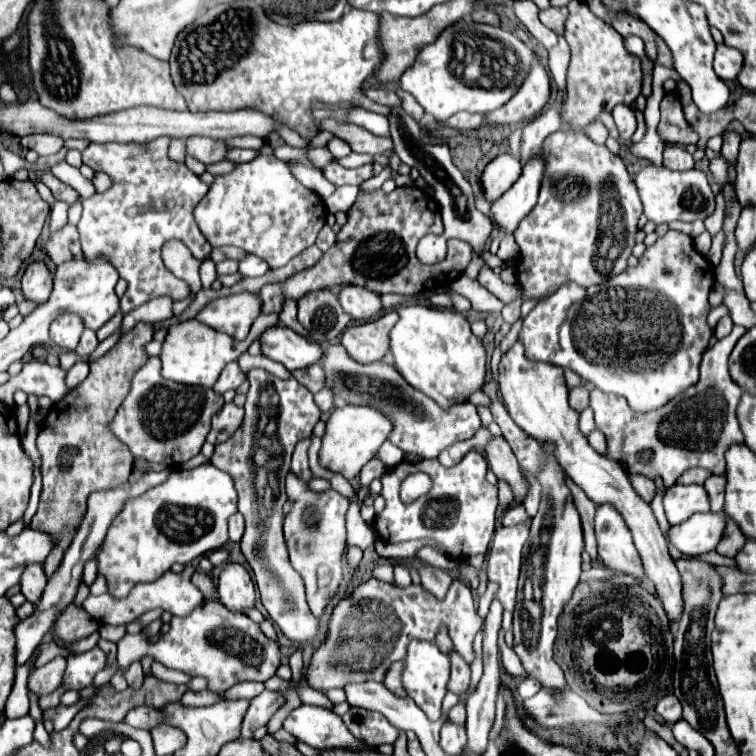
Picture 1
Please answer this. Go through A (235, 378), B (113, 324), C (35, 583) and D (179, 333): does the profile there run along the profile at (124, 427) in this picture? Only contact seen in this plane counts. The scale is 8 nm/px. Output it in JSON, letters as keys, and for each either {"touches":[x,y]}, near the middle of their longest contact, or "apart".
{"A":{"touches":[216,391]},"B":"apart","C":"apart","D":{"touches":[178,381]}}

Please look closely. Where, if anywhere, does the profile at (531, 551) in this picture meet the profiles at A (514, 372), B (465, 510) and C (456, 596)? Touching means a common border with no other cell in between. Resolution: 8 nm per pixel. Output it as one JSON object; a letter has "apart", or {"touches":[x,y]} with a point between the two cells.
{"A":{"touches":[556,457]},"B":"apart","C":"apart"}

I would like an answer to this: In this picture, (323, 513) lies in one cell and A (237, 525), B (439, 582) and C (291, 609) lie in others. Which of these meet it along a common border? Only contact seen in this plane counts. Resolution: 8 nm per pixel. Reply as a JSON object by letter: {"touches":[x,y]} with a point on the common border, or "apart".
{"A":"apart","B":"apart","C":{"touches":[296,571]}}

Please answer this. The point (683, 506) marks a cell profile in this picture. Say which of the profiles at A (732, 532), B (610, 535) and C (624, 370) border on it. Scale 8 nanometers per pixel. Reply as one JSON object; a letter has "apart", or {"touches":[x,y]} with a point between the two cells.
{"A":"apart","B":"apart","C":"apart"}

